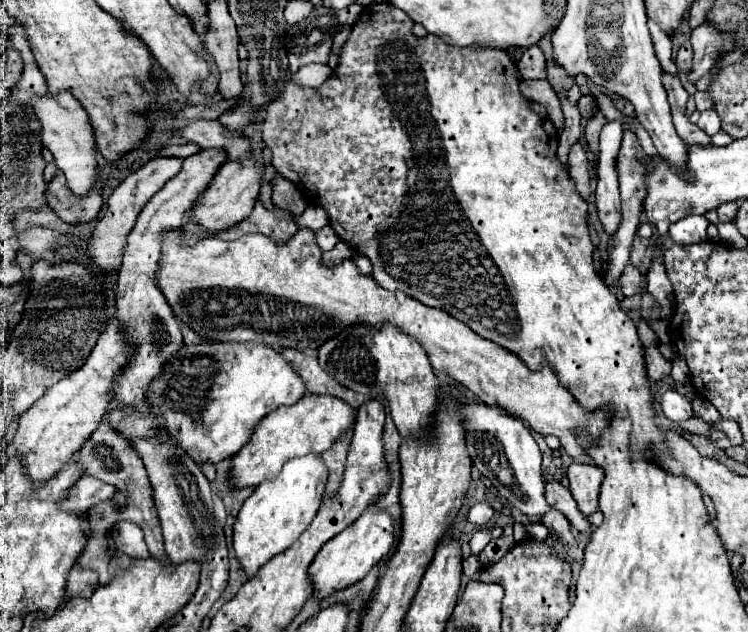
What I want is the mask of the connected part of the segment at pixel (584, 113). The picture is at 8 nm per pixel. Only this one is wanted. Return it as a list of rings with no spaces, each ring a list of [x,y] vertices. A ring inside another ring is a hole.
[[[590,95],[582,96],[577,106],[582,118],[589,119],[594,115],[595,101]]]

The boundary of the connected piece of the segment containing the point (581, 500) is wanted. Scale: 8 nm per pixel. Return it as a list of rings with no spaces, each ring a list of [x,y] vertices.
[[[573,463],[567,469],[567,477],[569,477],[569,489],[573,493],[573,499],[579,505],[579,511],[583,515],[591,515],[595,513],[599,507],[599,487],[603,481],[603,469],[599,469],[597,465],[581,465],[581,463]]]

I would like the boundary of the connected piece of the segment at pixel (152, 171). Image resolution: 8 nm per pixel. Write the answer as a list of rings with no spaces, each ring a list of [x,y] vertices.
[[[159,157],[149,161],[147,165],[143,165],[139,171],[135,171],[133,175],[129,175],[109,197],[109,207],[105,217],[95,225],[93,235],[89,237],[89,259],[91,263],[99,269],[99,275],[111,275],[117,273],[121,267],[121,257],[123,257],[123,247],[127,243],[127,235],[133,229],[137,215],[141,213],[141,209],[145,207],[145,203],[171,179],[179,173],[183,159],[177,157]]]

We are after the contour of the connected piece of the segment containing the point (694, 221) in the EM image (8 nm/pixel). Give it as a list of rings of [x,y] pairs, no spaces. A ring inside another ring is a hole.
[[[691,215],[687,219],[681,219],[679,223],[671,225],[671,237],[677,243],[695,243],[707,239],[707,225],[709,221],[703,215]]]

